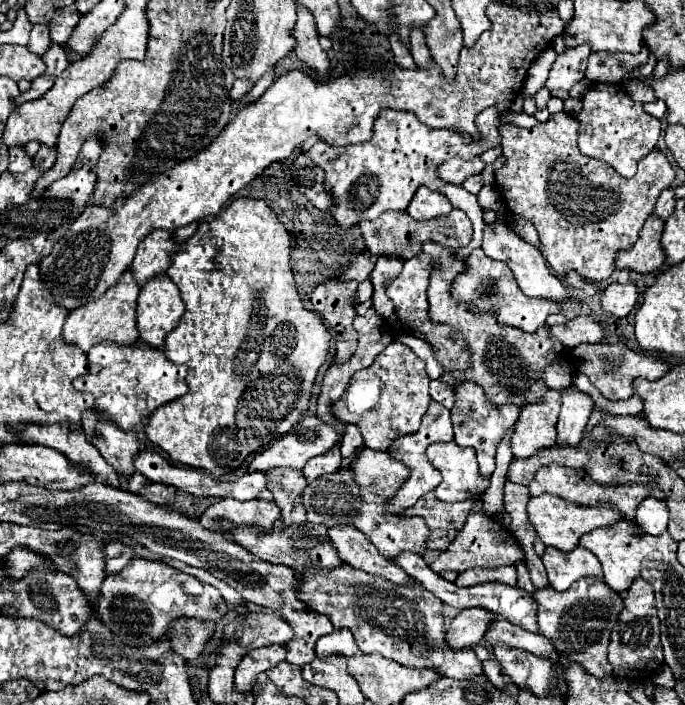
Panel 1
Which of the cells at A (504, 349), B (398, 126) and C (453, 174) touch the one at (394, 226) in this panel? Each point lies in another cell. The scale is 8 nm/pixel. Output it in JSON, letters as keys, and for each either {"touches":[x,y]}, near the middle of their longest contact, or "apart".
{"A":{"touches":[436,244]},"B":{"touches":[380,215]},"C":"apart"}

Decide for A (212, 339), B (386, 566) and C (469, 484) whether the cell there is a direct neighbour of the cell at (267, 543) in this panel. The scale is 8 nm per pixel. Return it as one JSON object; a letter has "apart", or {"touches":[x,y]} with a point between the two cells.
{"A":"apart","B":{"touches":[335,547]},"C":"apart"}

